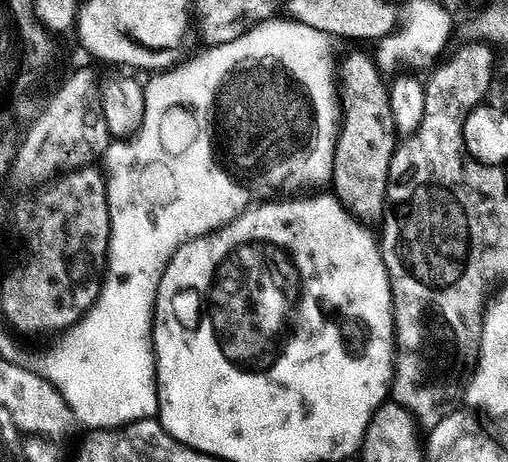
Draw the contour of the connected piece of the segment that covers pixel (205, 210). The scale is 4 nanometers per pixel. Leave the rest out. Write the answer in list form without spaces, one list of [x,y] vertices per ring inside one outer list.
[[[275,16],[249,26],[238,36],[238,40],[230,40],[226,44],[209,46],[201,49],[201,54],[184,62],[181,66],[173,65],[163,72],[151,75],[144,87],[144,115],[142,124],[136,133],[127,140],[113,140],[104,149],[102,155],[102,173],[106,184],[106,200],[110,214],[110,236],[108,237],[108,256],[106,269],[100,280],[100,290],[92,301],[92,306],[79,318],[73,326],[59,335],[60,338],[45,354],[37,356],[30,362],[31,369],[42,376],[66,400],[73,419],[84,428],[93,430],[110,430],[114,426],[125,426],[143,418],[156,418],[158,398],[156,396],[156,364],[152,352],[152,307],[156,305],[156,286],[160,282],[166,264],[174,256],[174,252],[182,244],[194,240],[203,234],[214,232],[234,219],[245,208],[257,201],[259,190],[284,190],[280,192],[300,192],[303,186],[308,188],[324,188],[331,183],[332,165],[334,164],[334,148],[336,132],[340,128],[342,102],[338,97],[338,68],[332,64],[332,45],[334,39],[326,32],[318,32],[318,28],[306,28],[306,24],[298,24],[287,16]]]

